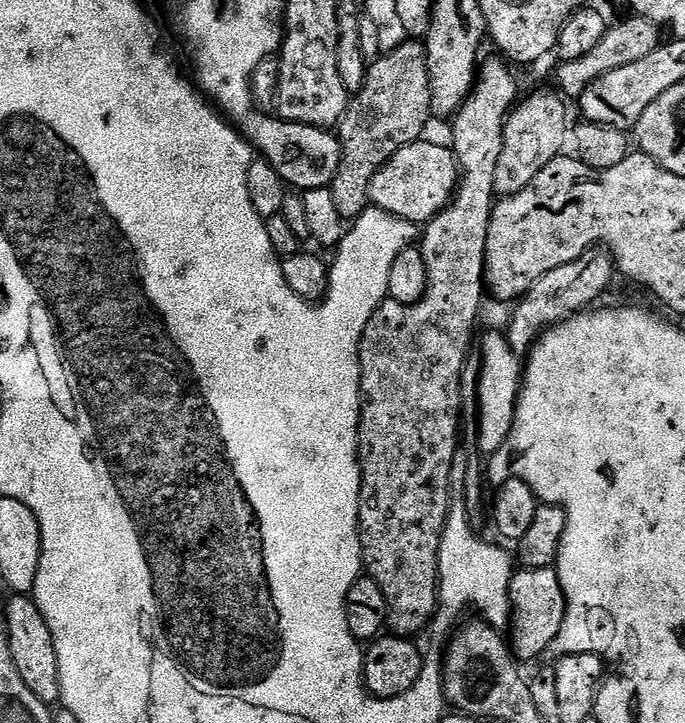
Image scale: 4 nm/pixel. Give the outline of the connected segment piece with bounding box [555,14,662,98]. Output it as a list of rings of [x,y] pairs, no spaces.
[[[635,14],[629,17],[629,20],[624,20],[621,24],[613,23],[608,33],[602,38],[602,42],[598,42],[598,46],[594,46],[588,54],[582,54],[582,58],[557,63],[557,85],[555,84],[555,87],[565,97],[579,98],[595,80],[602,78],[602,74],[610,74],[610,70],[622,70],[622,66],[630,66],[630,62],[638,62],[642,58],[647,58],[650,54],[654,54],[656,48],[660,47],[661,29],[654,21]]]

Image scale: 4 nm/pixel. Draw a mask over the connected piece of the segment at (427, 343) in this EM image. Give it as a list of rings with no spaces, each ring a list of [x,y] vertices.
[[[503,59],[488,60],[479,65],[478,71],[472,81],[472,89],[465,97],[455,113],[452,124],[452,141],[450,147],[456,158],[458,169],[458,183],[455,193],[446,207],[437,214],[433,220],[423,225],[422,235],[418,240],[418,247],[425,262],[426,278],[428,285],[424,296],[417,304],[393,304],[385,302],[374,310],[370,322],[366,322],[366,330],[360,335],[360,435],[358,437],[358,455],[360,457],[360,546],[364,550],[363,571],[371,580],[378,582],[382,594],[388,603],[388,623],[391,635],[405,638],[416,638],[416,635],[431,622],[432,616],[438,612],[438,550],[442,542],[442,530],[446,526],[448,507],[454,503],[454,496],[448,487],[452,484],[452,463],[456,460],[456,447],[462,441],[460,430],[460,379],[464,363],[468,361],[470,349],[473,347],[472,327],[480,316],[480,303],[486,300],[486,285],[484,282],[484,254],[486,252],[486,234],[488,223],[492,217],[494,207],[494,170],[498,168],[498,154],[502,152],[504,141],[504,123],[508,120],[508,114],[517,103],[516,76],[511,72]]]

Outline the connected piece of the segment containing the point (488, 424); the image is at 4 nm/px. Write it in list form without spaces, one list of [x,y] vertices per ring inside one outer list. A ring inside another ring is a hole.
[[[494,330],[486,333],[481,342],[479,339],[478,355],[481,359],[479,370],[479,388],[477,395],[477,420],[479,434],[476,443],[486,456],[491,456],[498,449],[507,445],[515,420],[515,406],[522,387],[522,364],[510,347],[507,335]]]

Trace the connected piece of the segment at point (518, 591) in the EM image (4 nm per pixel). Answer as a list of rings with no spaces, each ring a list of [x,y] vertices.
[[[555,567],[542,570],[520,568],[513,571],[510,582],[510,602],[512,603],[512,619],[510,621],[510,647],[517,661],[536,660],[547,648],[556,643],[558,634],[566,618],[565,581],[560,580]]]

